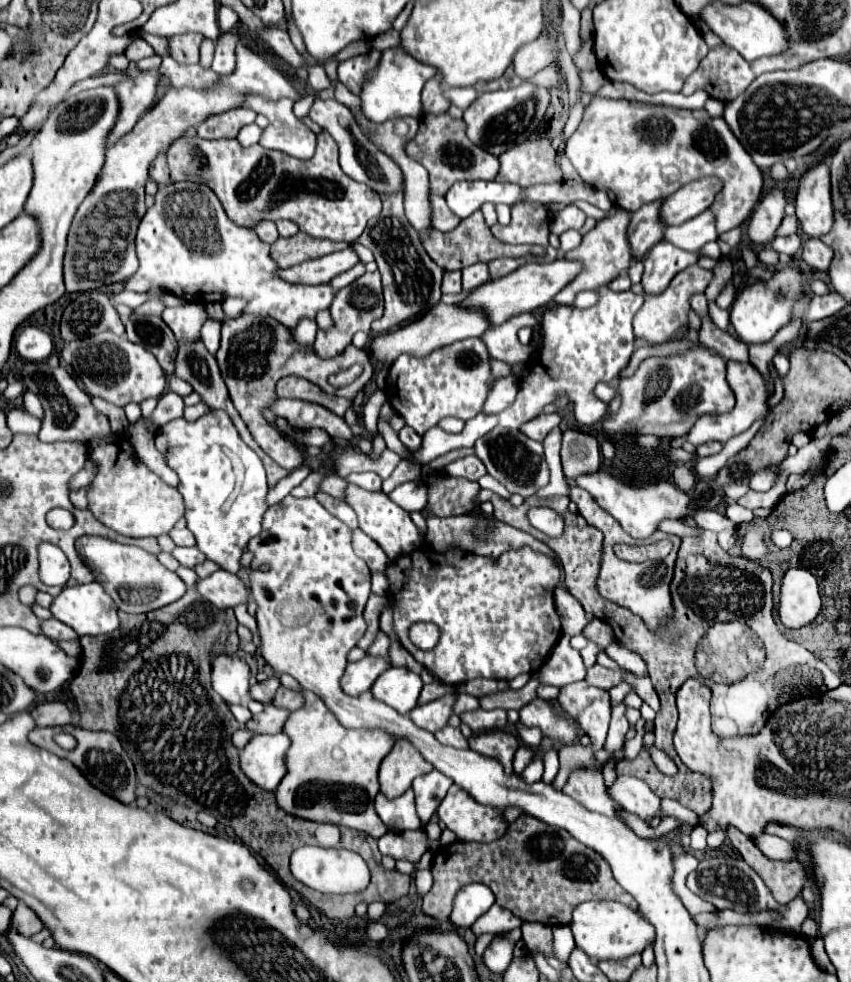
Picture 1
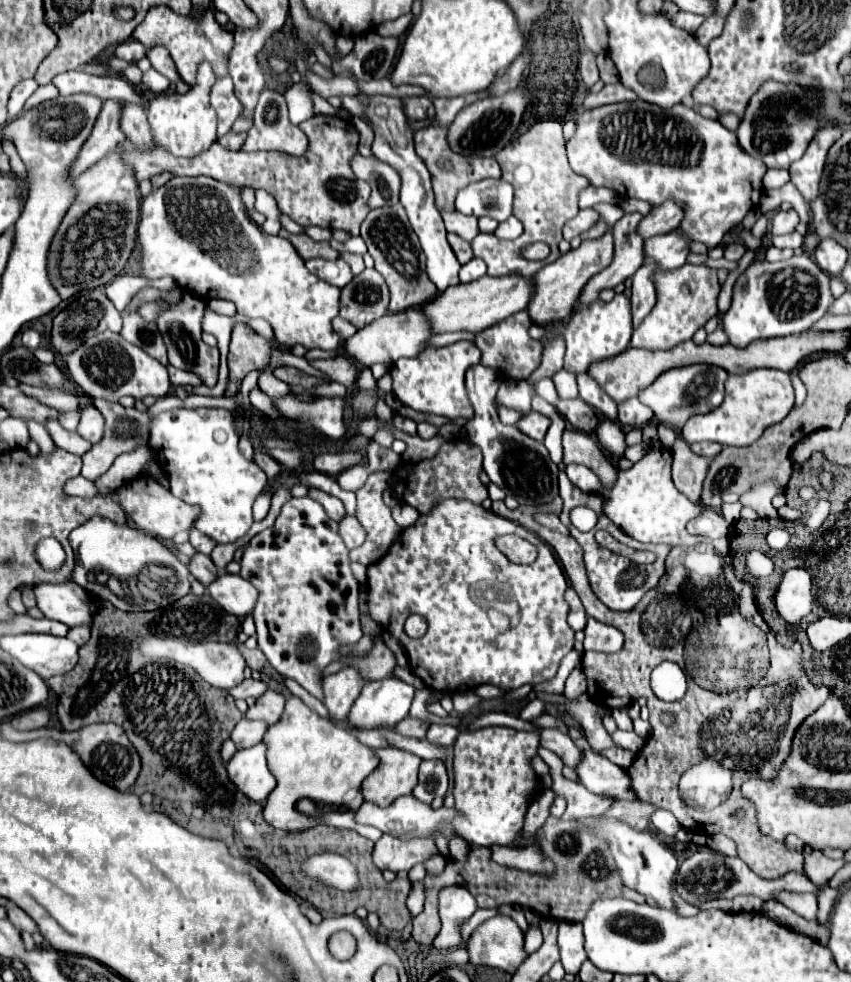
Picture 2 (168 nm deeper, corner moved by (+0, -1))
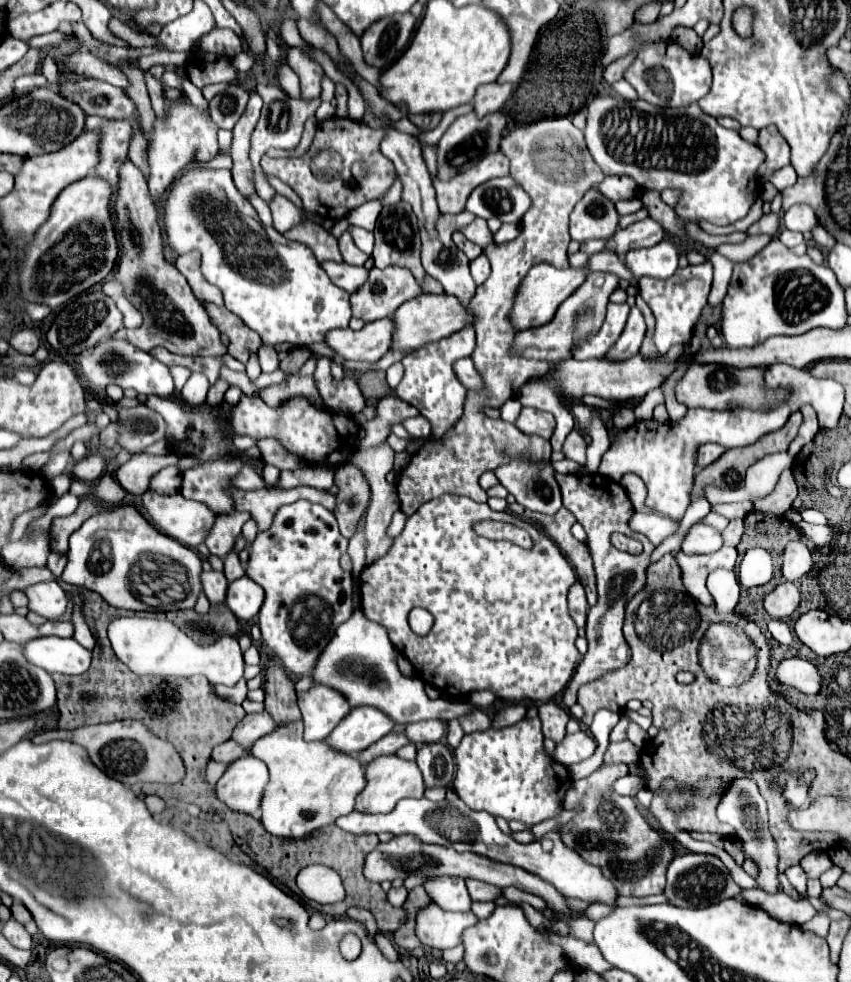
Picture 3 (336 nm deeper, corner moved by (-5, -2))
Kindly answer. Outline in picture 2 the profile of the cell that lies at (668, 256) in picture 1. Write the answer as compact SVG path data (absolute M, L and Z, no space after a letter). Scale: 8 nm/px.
M642 264L638 272L632 278L632 296L630 296L630 306L632 306L632 324L634 328L648 316L648 312L654 308L656 302L656 290L654 290L654 276L656 266L654 264Z

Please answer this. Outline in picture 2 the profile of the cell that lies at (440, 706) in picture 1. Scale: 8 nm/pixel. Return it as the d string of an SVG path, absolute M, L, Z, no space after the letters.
M404 718L402 722L398 722L394 726L394 732L402 734L402 736L410 736L410 738L424 738L426 730L428 730L428 724L414 720L414 718Z

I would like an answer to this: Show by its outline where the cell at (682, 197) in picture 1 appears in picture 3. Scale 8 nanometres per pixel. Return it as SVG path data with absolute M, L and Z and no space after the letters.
M647 217L635 225L629 225L627 229L615 231L615 235L607 241L607 249L615 251L619 257L623 257L627 251L639 249L639 247L651 247L651 245L659 243L663 237L667 237L663 225L657 223L655 219Z

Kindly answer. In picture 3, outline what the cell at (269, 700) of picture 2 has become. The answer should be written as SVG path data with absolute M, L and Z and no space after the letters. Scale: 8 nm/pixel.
M263 709L261 713L245 715L245 719L235 727L233 739L237 743L241 743L243 747L251 747L259 737L263 737L275 729L277 729L277 723L271 719L271 715L267 715L267 709Z

